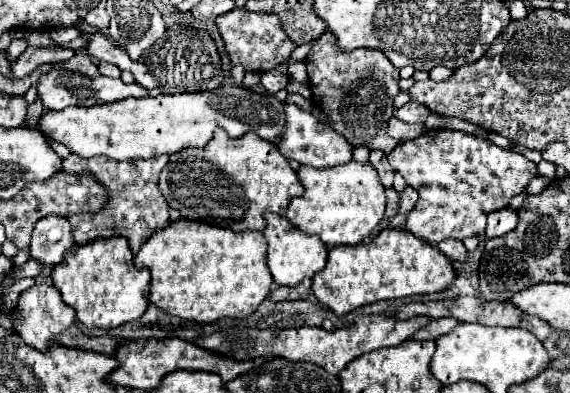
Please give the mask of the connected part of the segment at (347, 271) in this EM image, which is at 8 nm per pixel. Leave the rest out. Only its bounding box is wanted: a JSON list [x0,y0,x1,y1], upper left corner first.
[312,229,456,315]

